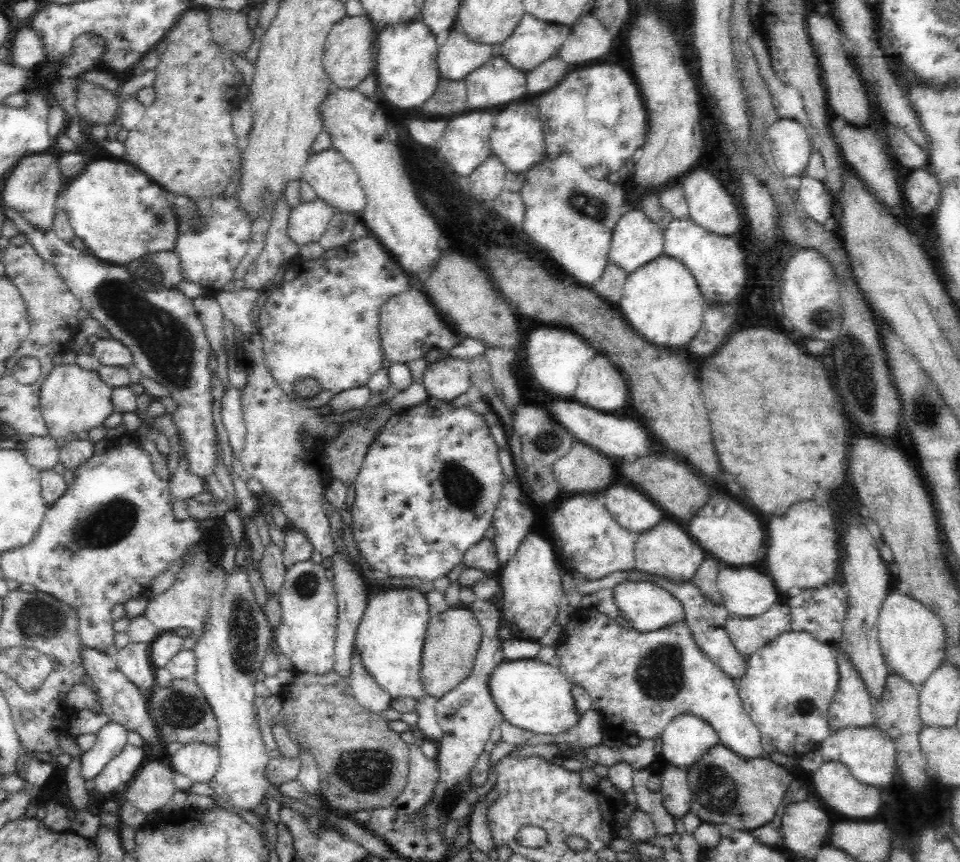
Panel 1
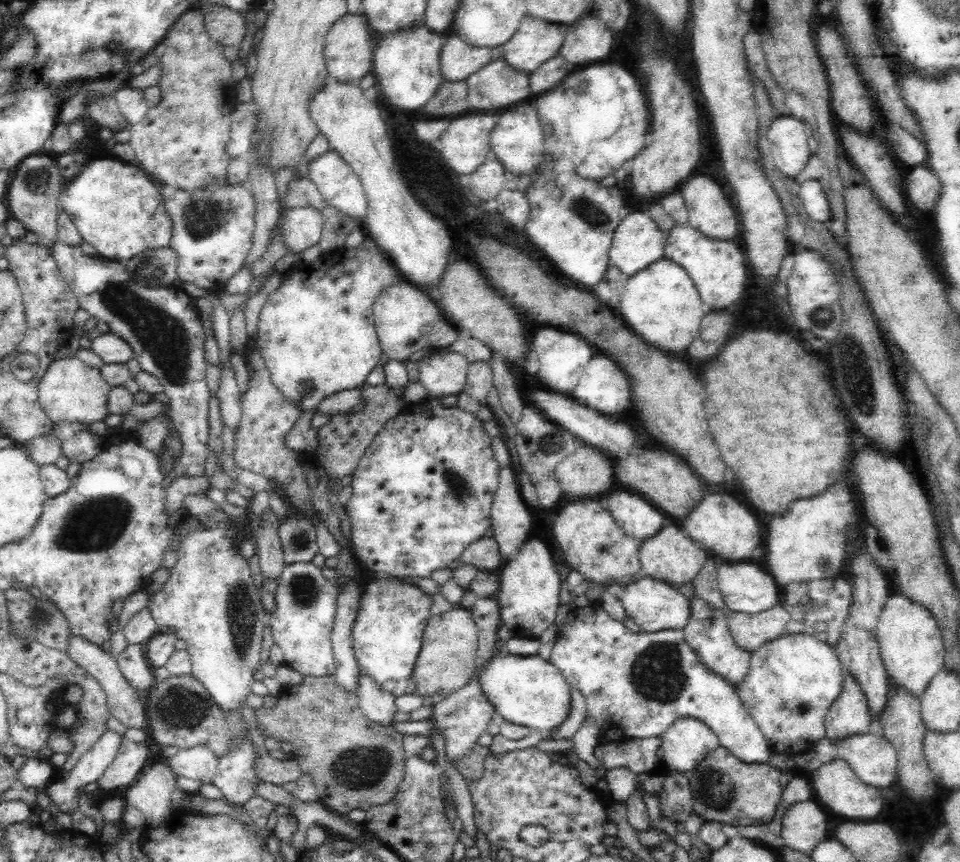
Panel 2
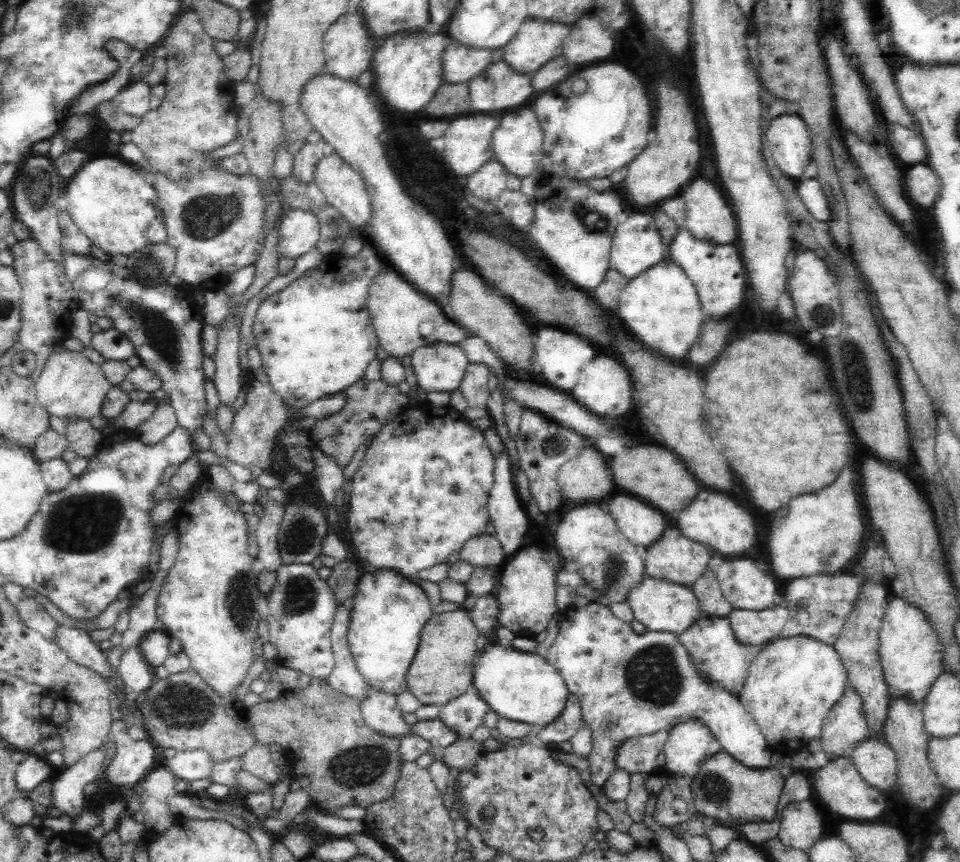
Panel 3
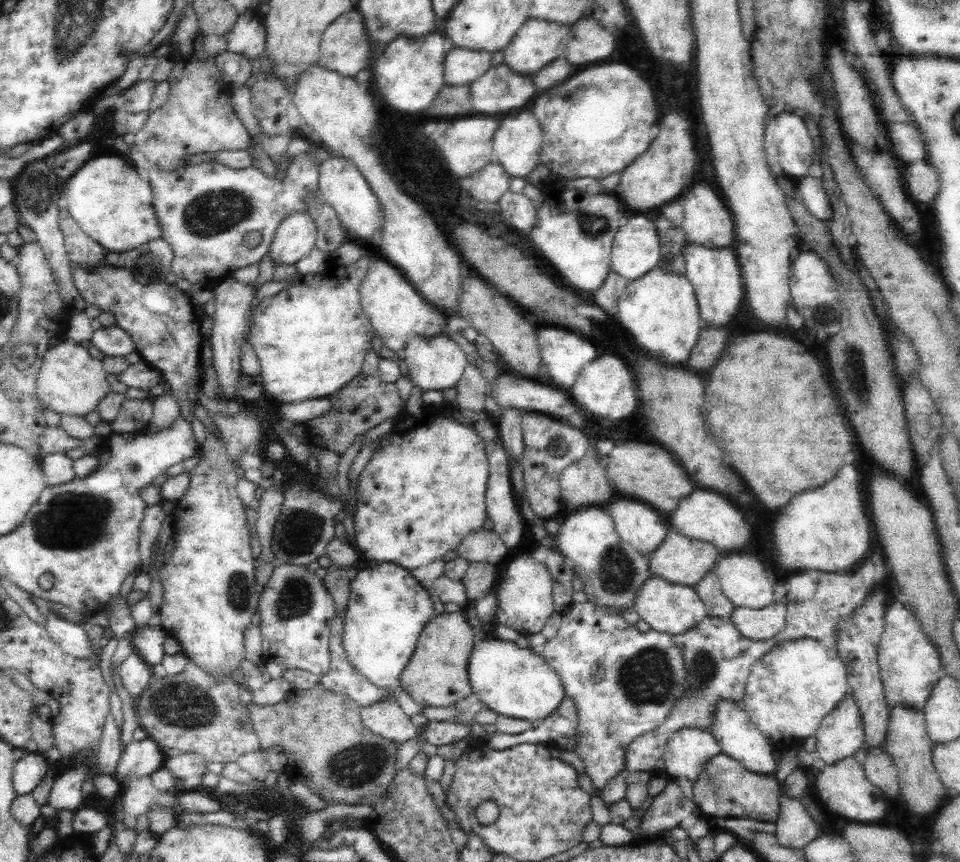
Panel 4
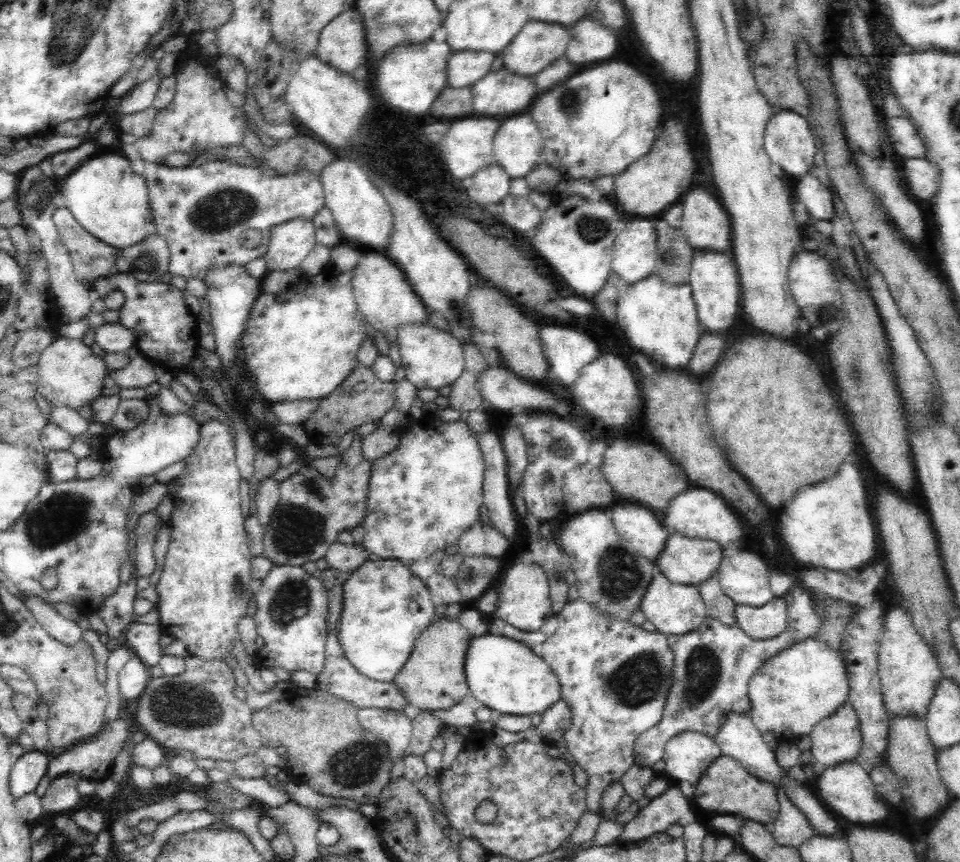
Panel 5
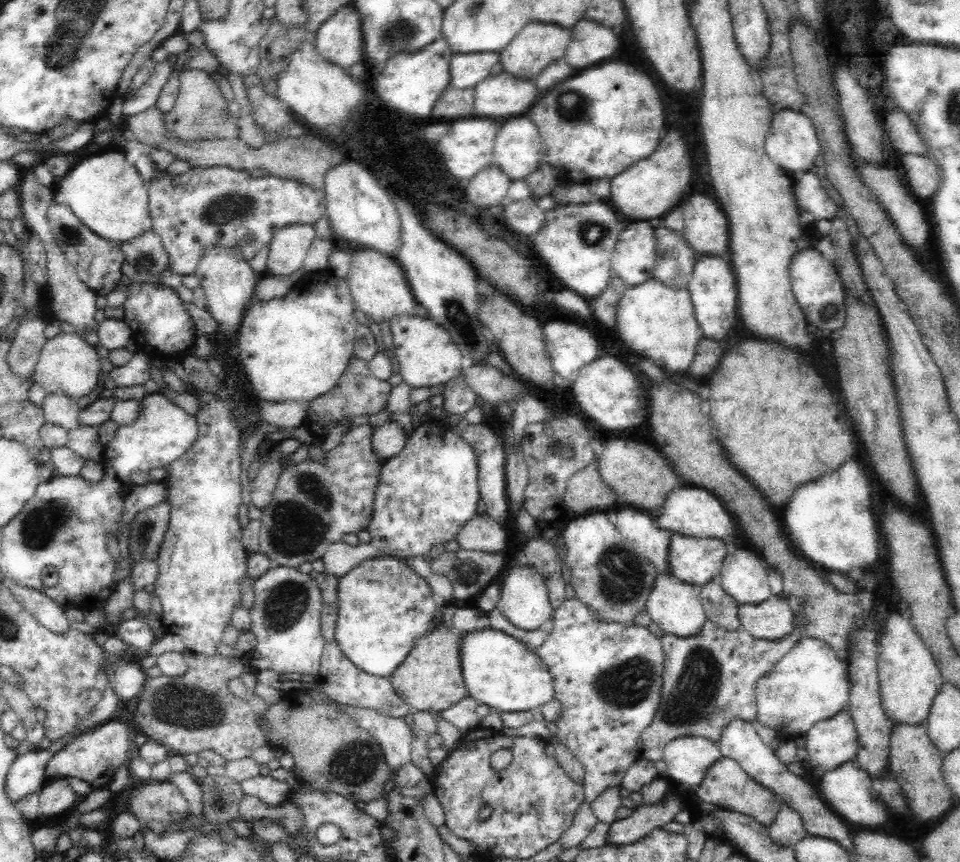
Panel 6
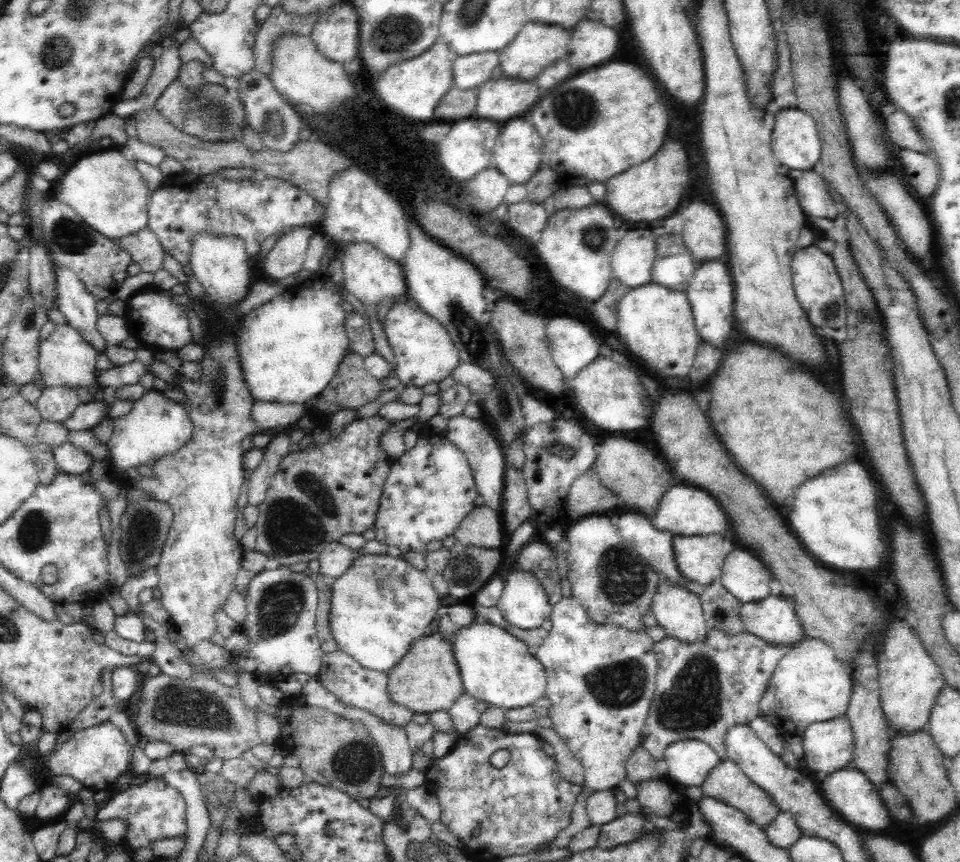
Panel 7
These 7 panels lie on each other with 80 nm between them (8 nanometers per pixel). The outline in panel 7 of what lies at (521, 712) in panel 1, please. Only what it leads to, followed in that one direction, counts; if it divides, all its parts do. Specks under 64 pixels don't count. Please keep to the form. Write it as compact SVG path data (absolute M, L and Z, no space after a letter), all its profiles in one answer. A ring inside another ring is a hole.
M486 622L472 623L457 629L451 643L464 691L477 701L511 709L534 705L539 698L546 697L548 683L544 666L528 651L524 641L506 629Z

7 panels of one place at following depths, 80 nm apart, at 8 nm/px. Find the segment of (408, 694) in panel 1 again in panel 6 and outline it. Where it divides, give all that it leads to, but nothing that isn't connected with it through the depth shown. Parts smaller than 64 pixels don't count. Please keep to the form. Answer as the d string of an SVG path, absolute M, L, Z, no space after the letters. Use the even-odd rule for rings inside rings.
M381 556L363 560L341 577L338 592L335 640L352 664L377 678L389 678L404 662L420 636L424 636L434 626L437 608L429 584L408 567L406 560L398 557Z

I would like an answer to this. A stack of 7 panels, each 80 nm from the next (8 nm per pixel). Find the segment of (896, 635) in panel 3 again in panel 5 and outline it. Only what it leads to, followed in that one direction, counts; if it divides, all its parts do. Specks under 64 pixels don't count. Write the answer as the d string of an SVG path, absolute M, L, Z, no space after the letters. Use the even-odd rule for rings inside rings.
M904 607L885 613L880 638L877 670L881 679L884 706L890 719L894 716L925 716L940 680L944 678L931 646L918 634L911 616Z

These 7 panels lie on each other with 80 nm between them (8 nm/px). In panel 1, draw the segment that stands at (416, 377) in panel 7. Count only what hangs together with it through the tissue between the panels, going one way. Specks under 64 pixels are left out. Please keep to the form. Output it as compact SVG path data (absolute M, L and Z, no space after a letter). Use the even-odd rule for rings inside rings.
M446 355L437 362L429 363L423 377L429 397L452 402L461 394L473 391L469 362L470 358Z

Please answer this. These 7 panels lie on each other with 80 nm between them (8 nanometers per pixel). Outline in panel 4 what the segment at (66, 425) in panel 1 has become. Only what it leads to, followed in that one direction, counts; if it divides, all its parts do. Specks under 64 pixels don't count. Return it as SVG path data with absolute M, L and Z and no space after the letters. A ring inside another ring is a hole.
M62 338L44 353L42 366L36 381L38 401L44 409L59 415L86 417L98 410L104 396L111 391L110 376L104 370L102 360L90 357L87 345L78 346Z

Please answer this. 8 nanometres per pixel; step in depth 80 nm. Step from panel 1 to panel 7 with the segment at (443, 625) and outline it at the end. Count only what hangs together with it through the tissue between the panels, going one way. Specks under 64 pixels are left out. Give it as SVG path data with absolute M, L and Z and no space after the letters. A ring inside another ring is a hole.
M439 632L416 639L412 643L410 650L402 657L402 660L387 673L389 697L396 704L401 704L413 712L432 713L437 710L447 711L458 700L458 697L465 693L451 642L452 638L445 638Z

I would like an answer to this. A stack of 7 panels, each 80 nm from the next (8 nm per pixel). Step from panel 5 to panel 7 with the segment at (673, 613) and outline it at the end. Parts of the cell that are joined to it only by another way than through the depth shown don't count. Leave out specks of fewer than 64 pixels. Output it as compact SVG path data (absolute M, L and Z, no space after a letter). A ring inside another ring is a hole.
M661 575L650 610L666 635L688 644L706 638L708 626L701 600L699 595L688 590L686 584L678 584Z

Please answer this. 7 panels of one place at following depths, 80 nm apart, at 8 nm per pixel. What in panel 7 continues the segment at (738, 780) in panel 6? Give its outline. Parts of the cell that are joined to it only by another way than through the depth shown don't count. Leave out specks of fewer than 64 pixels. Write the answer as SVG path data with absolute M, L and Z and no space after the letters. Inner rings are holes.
M730 759L720 760L710 770L710 774L706 776L700 788L702 789L702 796L714 798L728 804L728 806L741 810L750 821L759 824L761 827L770 824L781 811L770 794L757 784L754 784L736 762Z

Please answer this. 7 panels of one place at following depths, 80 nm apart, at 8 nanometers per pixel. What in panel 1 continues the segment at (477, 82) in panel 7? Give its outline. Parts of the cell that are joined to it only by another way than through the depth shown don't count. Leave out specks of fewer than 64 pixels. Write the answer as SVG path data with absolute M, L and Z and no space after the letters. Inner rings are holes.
M452 28L437 52L437 66L441 78L465 80L468 74L490 59L490 44L470 40L466 34Z

